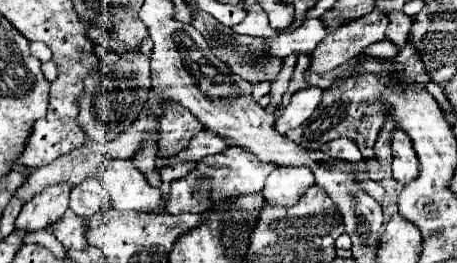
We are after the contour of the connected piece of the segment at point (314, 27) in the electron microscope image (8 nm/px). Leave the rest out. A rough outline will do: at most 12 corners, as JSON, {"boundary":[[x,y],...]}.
{"boundary":[[306,18],[292,32],[266,38],[264,54],[286,58],[310,54],[328,34],[318,18]]}

